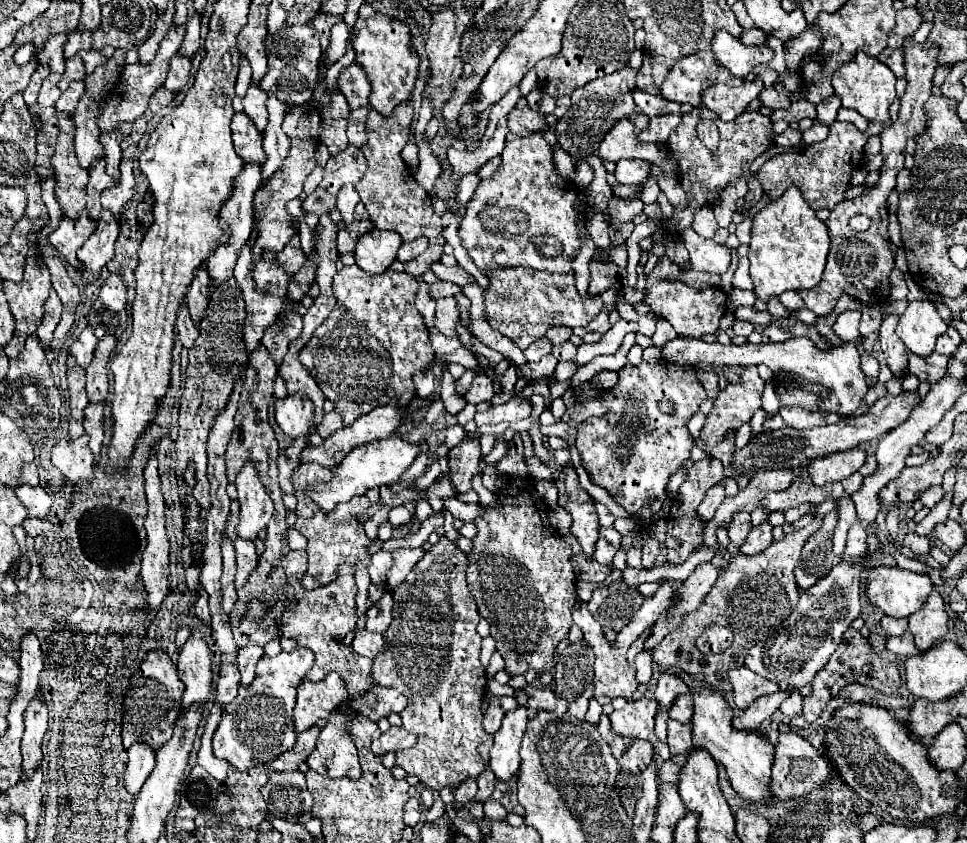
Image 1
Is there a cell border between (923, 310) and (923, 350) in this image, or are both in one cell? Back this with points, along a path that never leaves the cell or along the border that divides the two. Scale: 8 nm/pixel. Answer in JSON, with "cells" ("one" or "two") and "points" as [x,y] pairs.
{"cells":"one","points":[[926,336]]}

